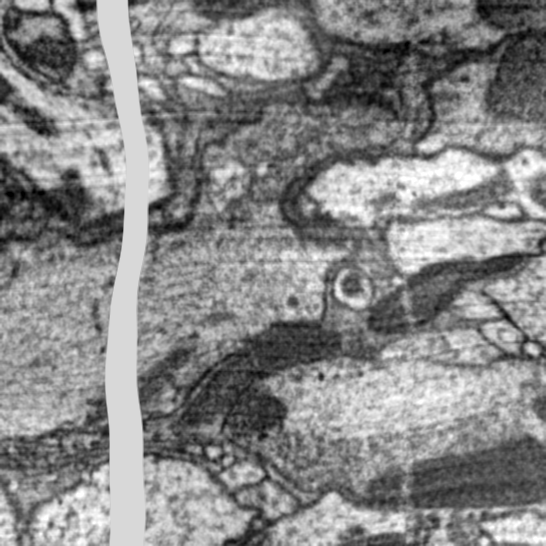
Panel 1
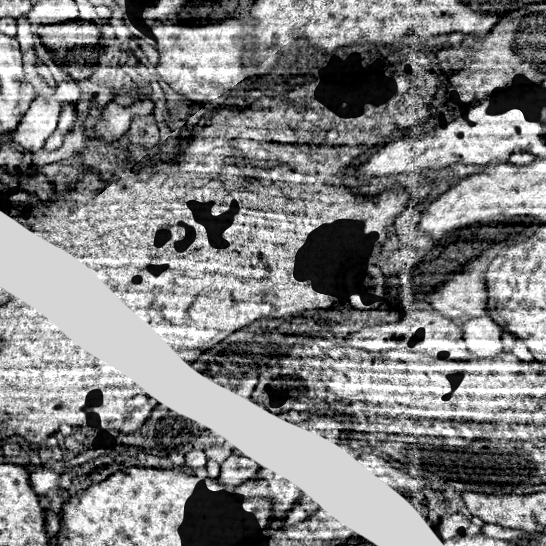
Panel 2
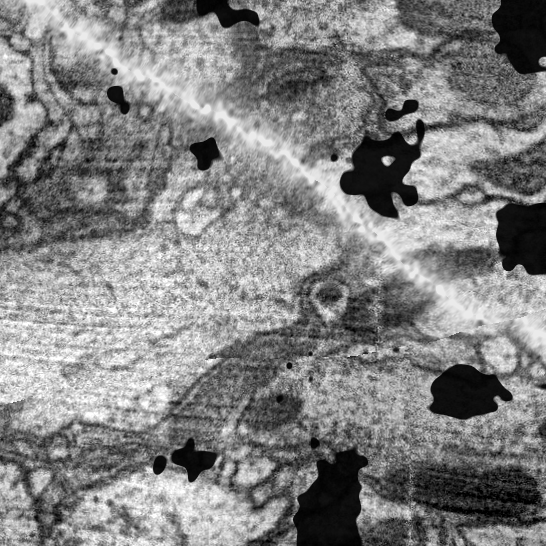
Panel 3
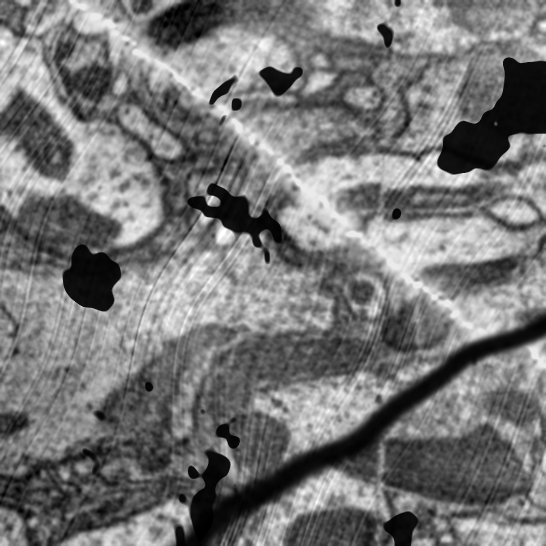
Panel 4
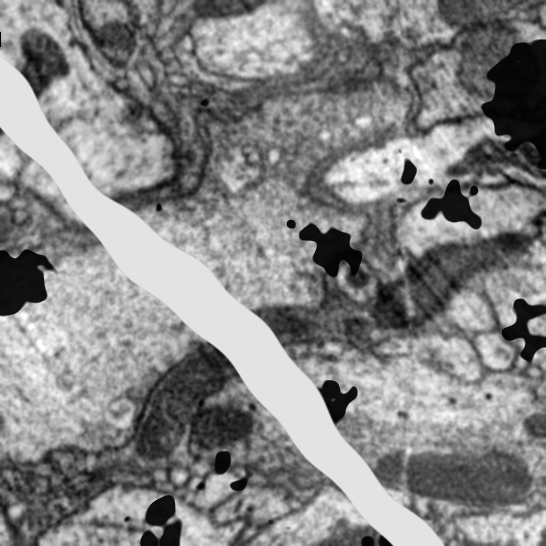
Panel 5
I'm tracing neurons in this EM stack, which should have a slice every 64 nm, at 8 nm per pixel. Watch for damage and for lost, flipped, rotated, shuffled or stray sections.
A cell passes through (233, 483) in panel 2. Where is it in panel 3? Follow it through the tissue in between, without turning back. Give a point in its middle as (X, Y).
(256, 469)

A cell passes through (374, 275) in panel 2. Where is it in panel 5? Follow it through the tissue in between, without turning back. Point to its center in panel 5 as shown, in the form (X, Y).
(359, 280)

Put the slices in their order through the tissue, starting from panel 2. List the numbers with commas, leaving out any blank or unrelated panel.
2, 3, 5, 1, 4

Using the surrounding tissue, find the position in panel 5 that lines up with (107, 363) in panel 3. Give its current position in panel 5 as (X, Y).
(99, 372)

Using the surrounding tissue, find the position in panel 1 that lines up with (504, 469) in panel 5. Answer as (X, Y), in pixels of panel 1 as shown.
(529, 466)

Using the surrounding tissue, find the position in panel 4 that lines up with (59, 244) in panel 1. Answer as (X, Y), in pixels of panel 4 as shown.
(62, 264)

